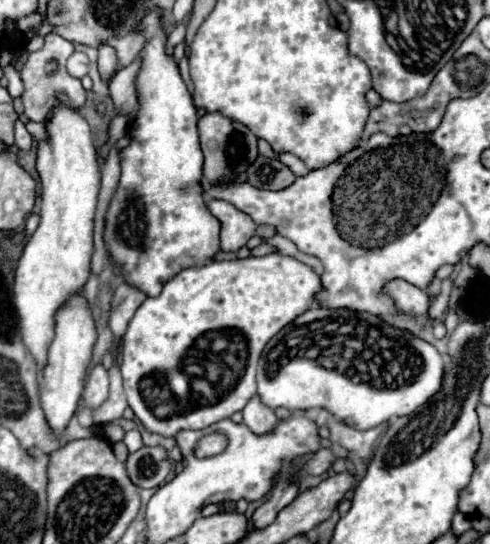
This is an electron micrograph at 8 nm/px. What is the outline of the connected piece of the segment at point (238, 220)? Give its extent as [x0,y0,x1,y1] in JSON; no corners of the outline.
[206,200,256,252]

